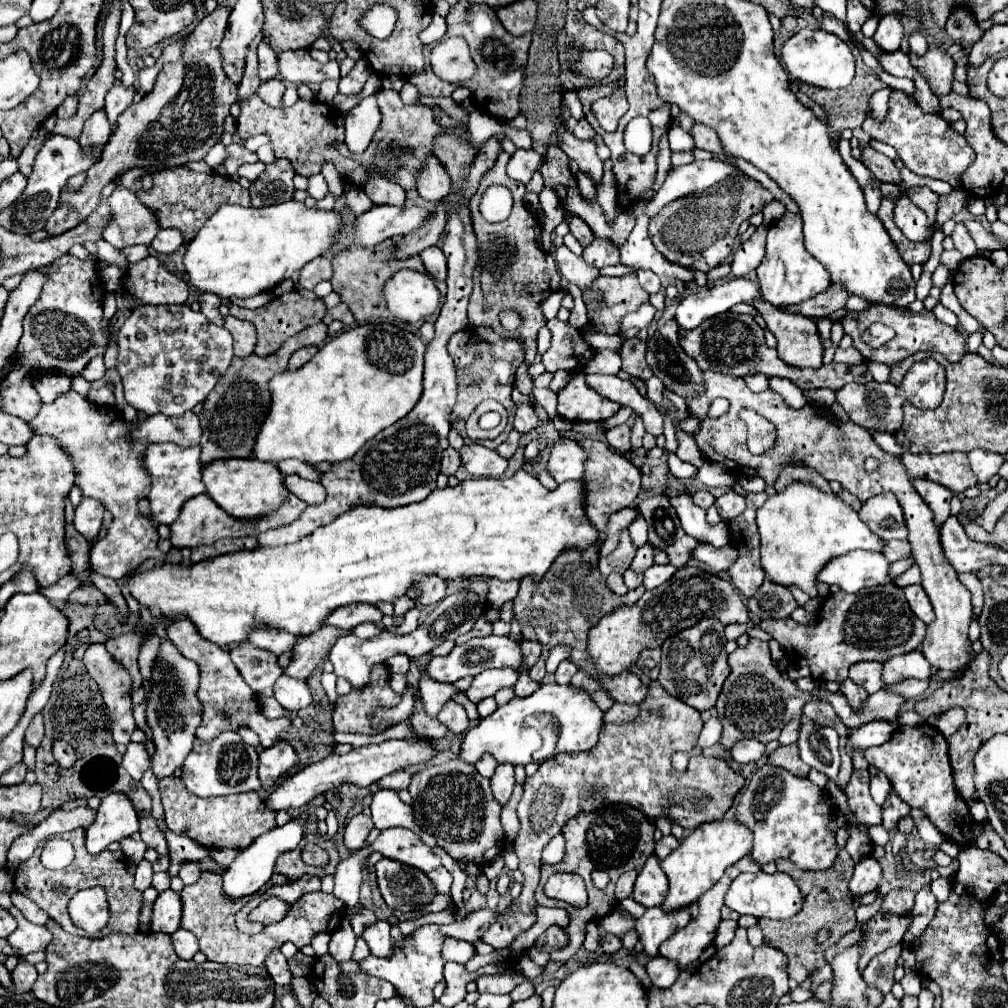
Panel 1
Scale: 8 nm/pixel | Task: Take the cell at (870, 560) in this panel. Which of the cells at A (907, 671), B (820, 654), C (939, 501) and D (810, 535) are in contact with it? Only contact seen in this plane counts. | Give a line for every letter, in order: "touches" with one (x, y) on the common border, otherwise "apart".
A: apart
B: touches (882, 585)
C: apart
D: touches (847, 553)

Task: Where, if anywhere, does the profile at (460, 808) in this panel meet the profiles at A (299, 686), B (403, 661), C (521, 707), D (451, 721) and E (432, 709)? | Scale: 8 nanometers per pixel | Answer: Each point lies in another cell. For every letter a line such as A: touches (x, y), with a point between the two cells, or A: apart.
A: apart
B: apart
C: touches (465, 762)
D: apart
E: apart

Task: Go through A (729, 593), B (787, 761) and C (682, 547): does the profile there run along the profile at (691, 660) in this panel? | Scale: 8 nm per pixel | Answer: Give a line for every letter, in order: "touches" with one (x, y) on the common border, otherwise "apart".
A: touches (693, 625)
B: apart
C: apart

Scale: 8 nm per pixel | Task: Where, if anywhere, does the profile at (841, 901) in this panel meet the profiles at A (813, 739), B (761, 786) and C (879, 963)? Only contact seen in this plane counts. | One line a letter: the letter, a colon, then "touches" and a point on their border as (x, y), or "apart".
A: apart
B: touches (809, 869)
C: apart

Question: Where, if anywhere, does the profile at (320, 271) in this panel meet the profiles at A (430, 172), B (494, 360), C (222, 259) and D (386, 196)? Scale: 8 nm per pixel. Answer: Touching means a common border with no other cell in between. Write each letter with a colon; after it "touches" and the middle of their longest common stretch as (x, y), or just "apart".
A: apart
B: apart
C: touches (309, 261)
D: apart

